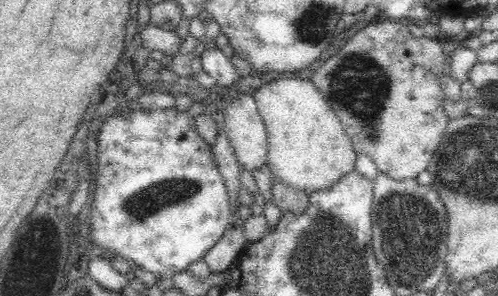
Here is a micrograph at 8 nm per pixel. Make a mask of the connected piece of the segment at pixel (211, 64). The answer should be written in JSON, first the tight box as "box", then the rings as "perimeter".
{"box":[200,48,240,92],"perimeter":[[[218,48],[205,50],[200,55],[202,70],[216,80],[216,92],[223,92],[240,79],[240,74],[234,70],[232,63],[228,60],[222,50]]]}

